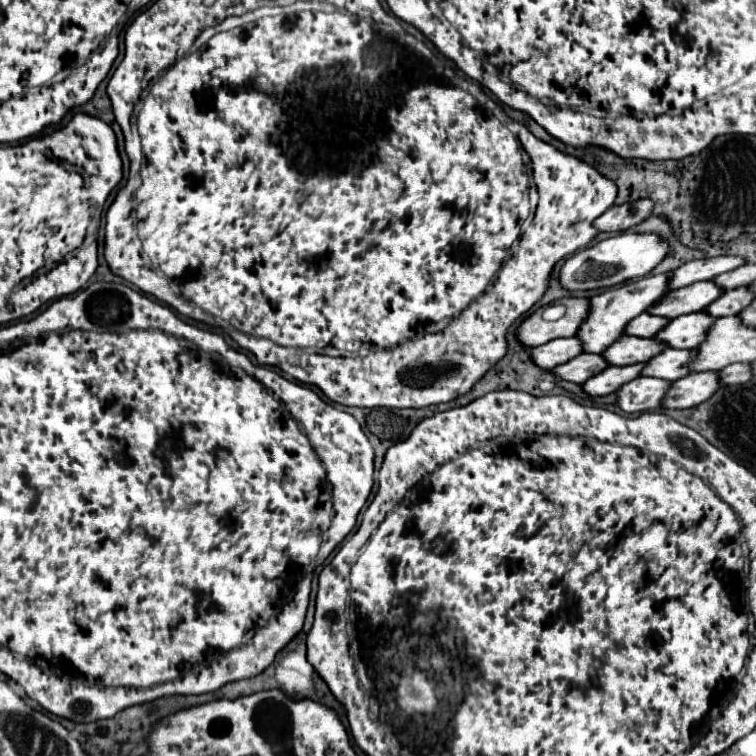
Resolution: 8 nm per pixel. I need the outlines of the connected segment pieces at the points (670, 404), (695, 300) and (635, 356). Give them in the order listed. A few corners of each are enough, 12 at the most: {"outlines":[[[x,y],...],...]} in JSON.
{"outlines":[[[718,371],[674,381],[662,401],[690,409],[722,387]],[[700,281],[670,291],[648,313],[676,319],[706,309],[724,289]],[[620,337],[602,355],[610,365],[646,363],[668,349],[656,337]]]}

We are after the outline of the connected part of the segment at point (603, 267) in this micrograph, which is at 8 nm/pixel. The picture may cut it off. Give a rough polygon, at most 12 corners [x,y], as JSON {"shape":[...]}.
{"shape":[[620,233],[574,253],[570,291],[650,275],[670,253],[656,233]]}

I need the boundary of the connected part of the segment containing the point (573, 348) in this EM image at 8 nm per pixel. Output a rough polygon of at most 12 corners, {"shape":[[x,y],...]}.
{"shape":[[578,337],[534,347],[532,361],[554,369],[582,353]]}

